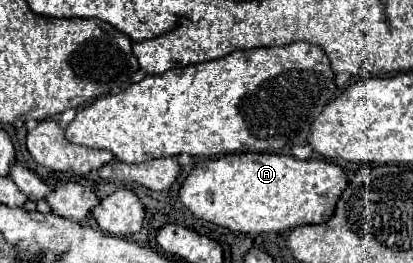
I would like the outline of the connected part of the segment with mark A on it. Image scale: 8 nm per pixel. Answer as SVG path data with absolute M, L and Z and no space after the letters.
M231 153L215 159L205 159L195 163L187 179L179 189L181 203L197 217L219 227L237 233L269 233L269 231L289 231L297 225L325 223L333 215L333 207L347 185L343 169L335 163L321 159L293 159L289 155L277 153Z

